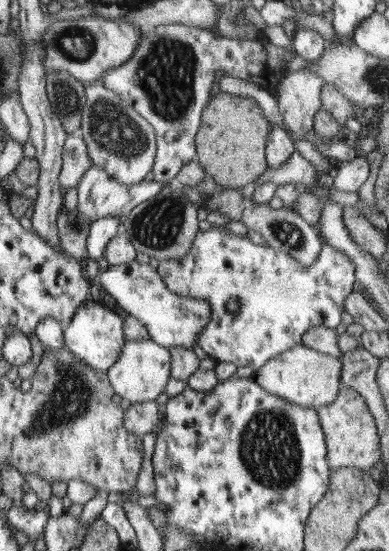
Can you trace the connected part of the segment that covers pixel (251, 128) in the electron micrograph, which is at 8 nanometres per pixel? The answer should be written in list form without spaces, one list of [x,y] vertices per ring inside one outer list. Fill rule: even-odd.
[[[221,91],[208,102],[205,107],[203,126],[195,137],[196,149],[198,150],[199,165],[209,174],[213,180],[223,187],[242,188],[249,182],[255,182],[266,172],[268,164],[264,158],[264,146],[267,146],[271,136],[272,125],[266,120],[263,110],[252,98],[240,98]]]

